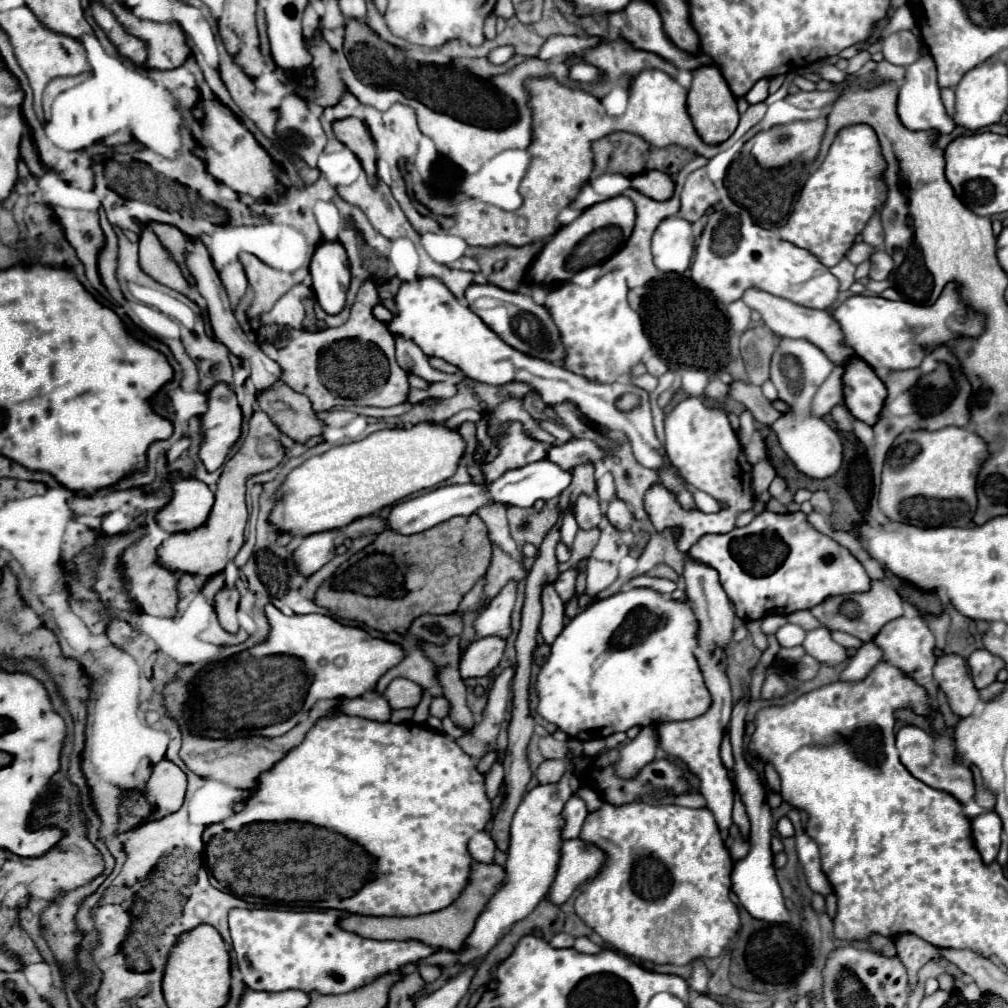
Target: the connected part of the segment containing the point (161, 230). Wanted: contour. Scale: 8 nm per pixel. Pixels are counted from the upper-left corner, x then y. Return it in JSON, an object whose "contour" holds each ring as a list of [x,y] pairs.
{"contour":[[[148,222],[148,226],[152,228],[152,232],[158,236],[158,240],[162,242],[162,246],[168,250],[168,254],[172,256],[172,260],[180,266],[184,278],[192,284],[192,276],[186,268],[186,258],[184,258],[184,252],[186,252],[186,236],[172,224],[160,224],[160,222]]]}

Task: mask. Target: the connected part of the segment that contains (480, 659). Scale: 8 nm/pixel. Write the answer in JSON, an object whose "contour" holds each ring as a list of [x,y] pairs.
{"contour":[[[496,636],[474,640],[460,660],[460,676],[464,680],[474,676],[488,676],[498,666],[504,654],[504,646],[506,642]]]}

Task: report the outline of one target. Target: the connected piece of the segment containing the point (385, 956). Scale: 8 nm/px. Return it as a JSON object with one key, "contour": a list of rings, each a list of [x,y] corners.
{"contour":[[[234,908],[228,924],[240,976],[248,988],[266,992],[302,990],[344,994],[374,978],[398,972],[404,964],[418,964],[436,952],[420,940],[368,940],[338,928],[334,912],[295,912],[284,908]]]}

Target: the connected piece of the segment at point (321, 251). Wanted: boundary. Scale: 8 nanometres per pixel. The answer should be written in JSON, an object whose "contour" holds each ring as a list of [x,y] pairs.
{"contour":[[[322,240],[310,262],[312,290],[320,308],[328,314],[338,314],[346,302],[350,284],[350,266],[346,250],[340,242]]]}

